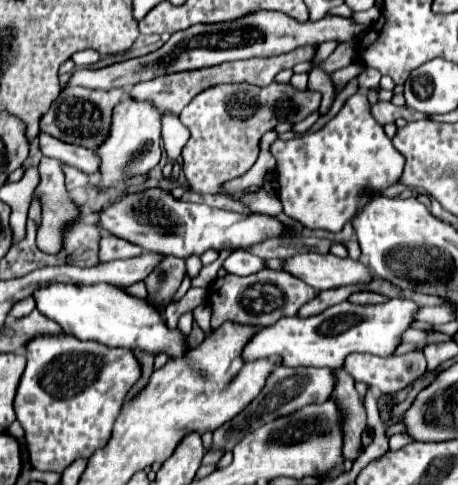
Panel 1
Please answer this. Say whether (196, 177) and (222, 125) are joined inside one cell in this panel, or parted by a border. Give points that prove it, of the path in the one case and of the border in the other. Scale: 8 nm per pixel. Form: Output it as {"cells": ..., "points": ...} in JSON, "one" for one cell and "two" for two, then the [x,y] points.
{"cells":"one","points":[[209,154]]}

